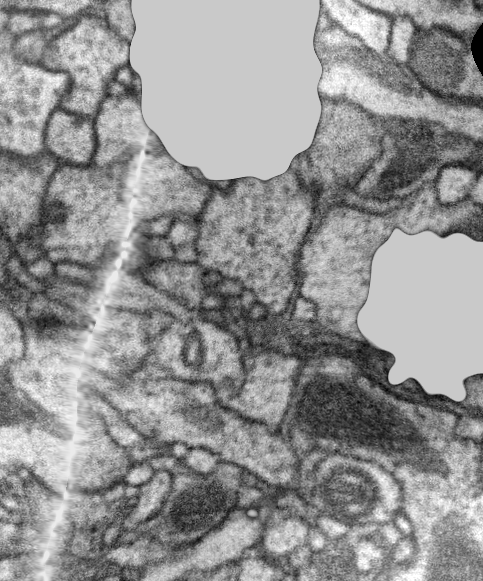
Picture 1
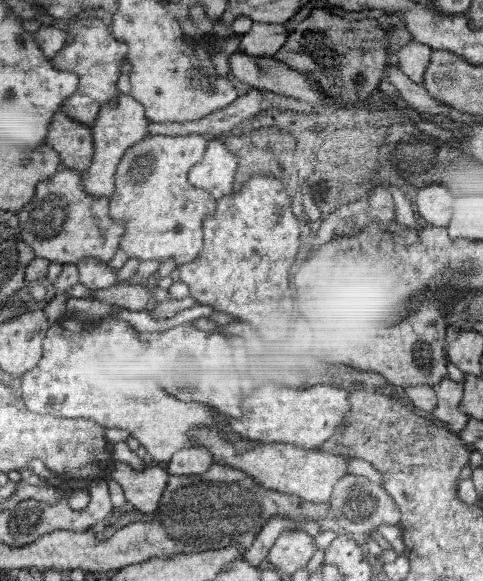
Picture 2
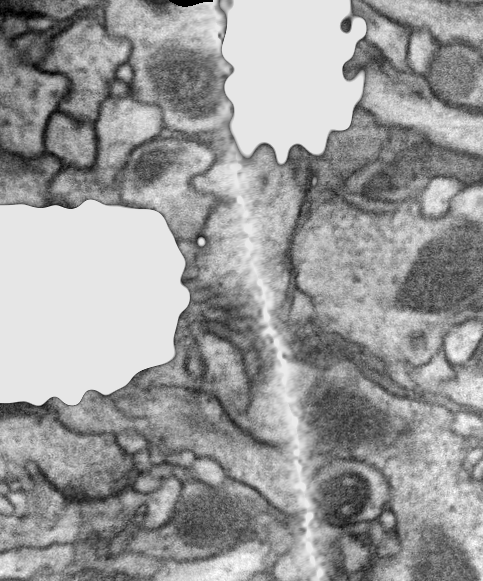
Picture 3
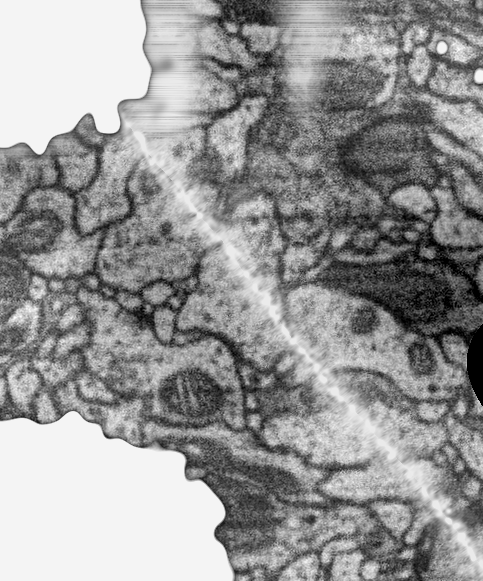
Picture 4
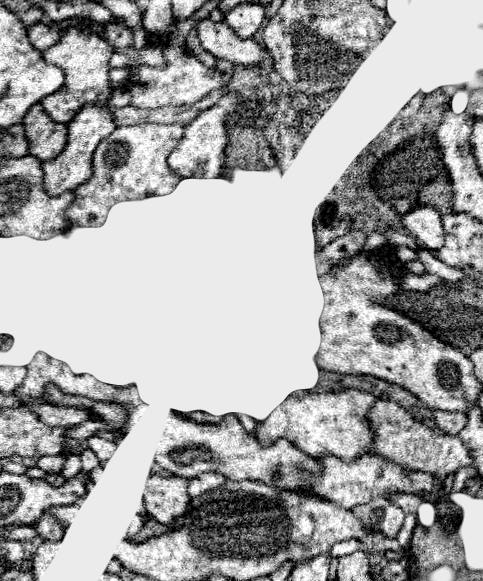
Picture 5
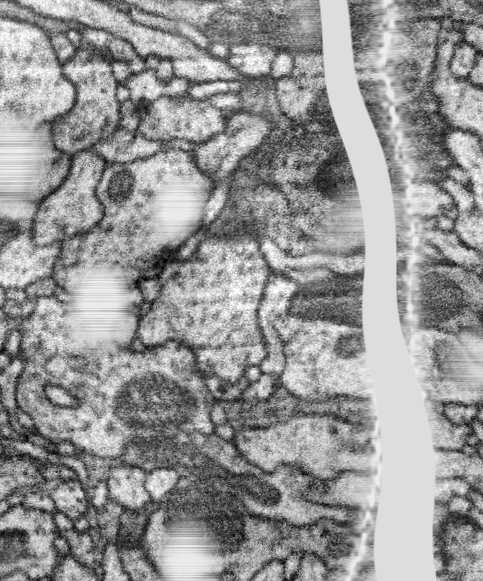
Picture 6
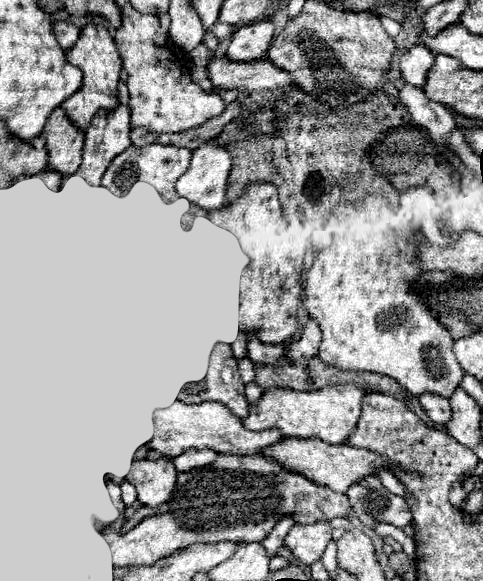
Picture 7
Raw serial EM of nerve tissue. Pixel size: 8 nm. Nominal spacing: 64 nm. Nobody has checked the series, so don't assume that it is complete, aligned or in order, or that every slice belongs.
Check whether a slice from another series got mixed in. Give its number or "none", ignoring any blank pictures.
none

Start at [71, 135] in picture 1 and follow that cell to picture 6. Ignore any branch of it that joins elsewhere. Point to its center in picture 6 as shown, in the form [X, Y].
[47, 170]

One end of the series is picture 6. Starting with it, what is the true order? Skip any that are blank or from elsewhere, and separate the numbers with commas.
6, 4, 5, 7, 2, 3, 1

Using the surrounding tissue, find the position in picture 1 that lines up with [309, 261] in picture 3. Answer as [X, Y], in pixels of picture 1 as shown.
[315, 273]

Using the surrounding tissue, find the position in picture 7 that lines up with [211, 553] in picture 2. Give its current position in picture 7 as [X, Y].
[226, 539]

